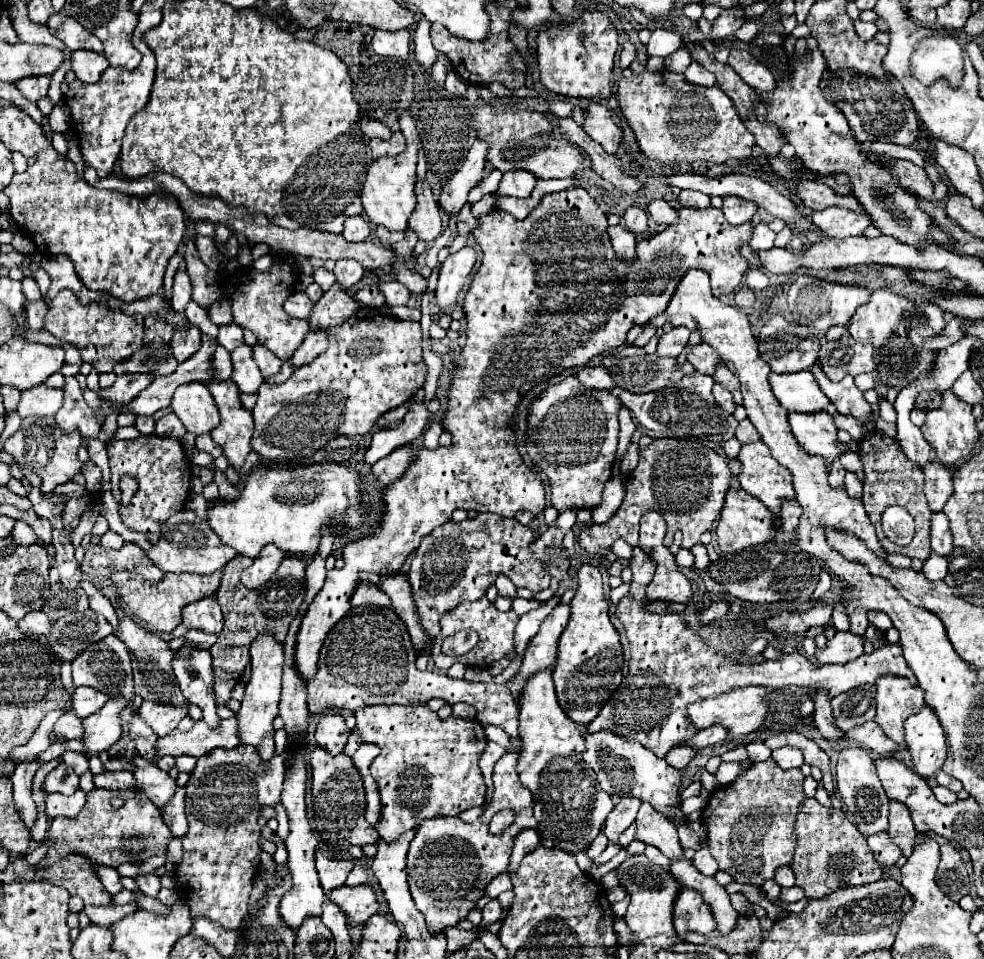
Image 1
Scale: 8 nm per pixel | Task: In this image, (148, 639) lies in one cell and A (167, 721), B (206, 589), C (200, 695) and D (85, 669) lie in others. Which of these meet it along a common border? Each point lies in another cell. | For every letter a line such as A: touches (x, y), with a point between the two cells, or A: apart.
A: touches (165, 704)
B: touches (142, 625)
C: touches (176, 680)
D: touches (131, 660)

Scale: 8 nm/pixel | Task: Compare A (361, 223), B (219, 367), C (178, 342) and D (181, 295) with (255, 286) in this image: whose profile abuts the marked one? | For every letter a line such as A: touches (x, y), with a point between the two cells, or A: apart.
A: apart
B: apart
C: apart
D: apart

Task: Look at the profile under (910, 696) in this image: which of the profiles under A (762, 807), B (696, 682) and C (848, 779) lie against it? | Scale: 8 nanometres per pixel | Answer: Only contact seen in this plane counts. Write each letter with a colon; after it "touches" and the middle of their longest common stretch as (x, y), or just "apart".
A: apart
B: touches (898, 676)
C: apart

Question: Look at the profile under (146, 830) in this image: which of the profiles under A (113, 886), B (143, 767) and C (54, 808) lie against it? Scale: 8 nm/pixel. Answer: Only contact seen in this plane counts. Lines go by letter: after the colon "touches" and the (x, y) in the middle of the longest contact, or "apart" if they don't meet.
A: touches (103, 864)
B: touches (149, 798)
C: touches (73, 816)

